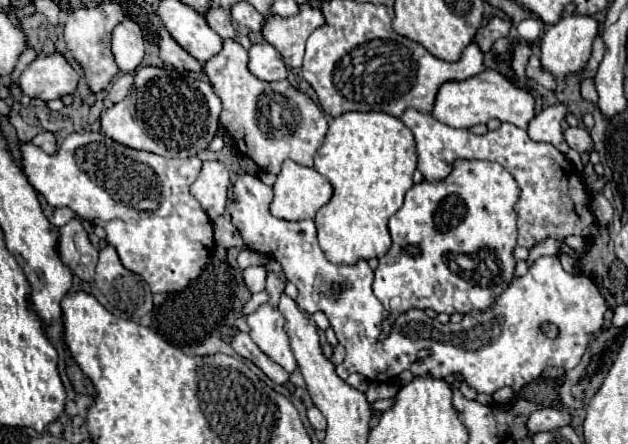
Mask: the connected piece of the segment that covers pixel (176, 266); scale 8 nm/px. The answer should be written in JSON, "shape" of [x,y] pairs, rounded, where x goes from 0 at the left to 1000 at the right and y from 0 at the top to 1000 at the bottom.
{"shape":[[[129,297],[113,315],[104,315],[97,338],[88,347],[75,347],[49,320],[33,320],[30,342],[37,360],[33,383],[43,410],[68,437],[81,464],[107,464],[126,491],[158,505],[170,527],[170,545],[186,563],[193,595],[221,617],[244,662],[275,662],[298,649],[333,590],[333,572],[342,554],[339,505],[320,459],[301,437],[301,414],[307,414],[320,383],[320,360],[314,351],[260,356],[240,342],[202,333],[177,311],[170,320],[164,297]]]}

